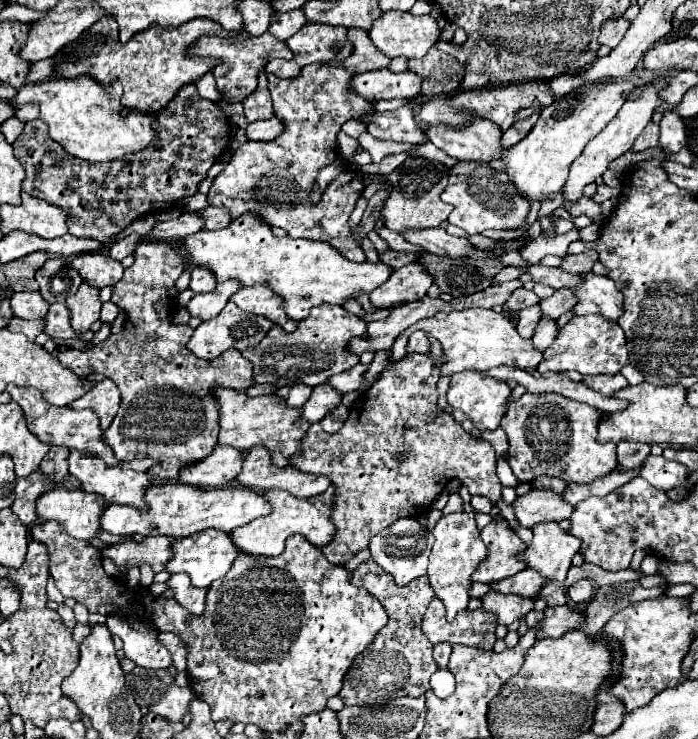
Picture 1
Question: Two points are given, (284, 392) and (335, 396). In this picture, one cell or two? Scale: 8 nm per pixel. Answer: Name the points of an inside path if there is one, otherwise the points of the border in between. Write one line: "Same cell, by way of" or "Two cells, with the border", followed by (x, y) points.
Two cells, with the border (302, 408), (303, 405), (305, 405), (305, 403), (307, 403), (307, 401), (309, 400), (309, 397), (313, 392), (313, 388)

